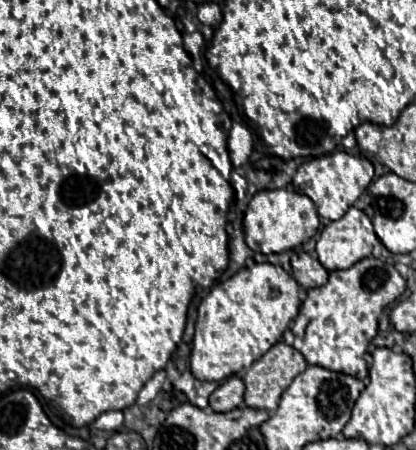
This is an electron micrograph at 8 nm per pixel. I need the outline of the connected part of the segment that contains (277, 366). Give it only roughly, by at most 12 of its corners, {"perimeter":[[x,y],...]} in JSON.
{"perimeter":[[284,340],[244,374],[244,404],[274,412],[306,370]]}

